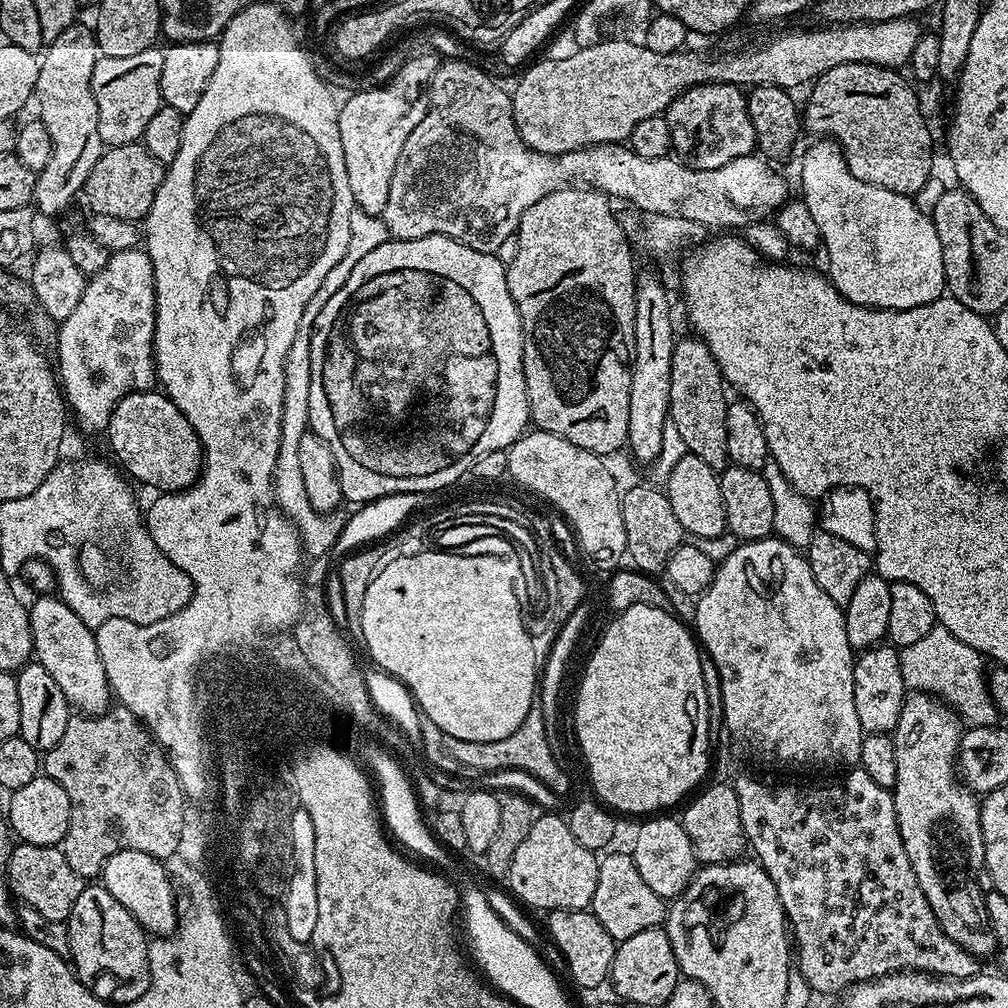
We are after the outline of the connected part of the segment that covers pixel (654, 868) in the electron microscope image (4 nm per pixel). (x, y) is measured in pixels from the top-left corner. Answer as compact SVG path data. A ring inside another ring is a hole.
M656 814L644 822L632 840L632 861L638 874L642 874L642 882L646 882L646 886L650 886L656 896L671 902L683 894L697 872L698 861L694 846L690 846L690 838L686 838L683 823L677 817L675 820L672 814Z

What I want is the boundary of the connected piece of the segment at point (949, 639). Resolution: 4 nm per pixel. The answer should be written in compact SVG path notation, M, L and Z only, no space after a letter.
M934 627L930 634L914 642L914 646L899 649L899 654L905 689L931 694L947 705L965 725L973 728L987 728L997 723L996 705L988 692L985 657L978 650L966 646L966 642L954 638L950 630Z

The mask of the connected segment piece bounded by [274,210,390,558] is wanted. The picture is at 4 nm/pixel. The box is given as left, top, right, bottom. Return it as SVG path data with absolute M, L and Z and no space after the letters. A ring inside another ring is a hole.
M356 210L352 214L352 229L350 230L350 246L346 246L346 254L342 254L342 262L332 267L330 274L318 286L314 298L306 306L302 314L302 322L294 334L294 342L290 346L288 356L284 359L284 409L282 410L282 434L280 435L280 453L276 463L274 487L276 489L276 503L280 505L284 515L295 524L300 531L300 538L305 553L309 557L328 556L333 551L340 531L344 528L345 517L340 514L325 514L316 512L310 506L310 498L306 498L306 482L302 482L302 466L298 462L298 444L308 431L308 415L310 414L310 342L312 341L312 327L326 302L342 290L346 278L350 278L350 270L370 254L378 246L389 240L388 228L380 216L370 216Z

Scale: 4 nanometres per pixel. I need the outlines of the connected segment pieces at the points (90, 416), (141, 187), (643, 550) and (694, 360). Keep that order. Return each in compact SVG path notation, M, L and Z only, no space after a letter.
M139 247L122 249L113 251L109 255L106 266L102 266L102 270L98 270L87 281L85 292L82 294L81 301L71 311L70 316L66 318L60 325L60 364L58 360L58 380L62 385L62 391L66 397L67 407L76 415L76 420L88 432L103 433L108 427L112 411L118 400L121 400L126 394L131 392L149 391L157 383L156 379L156 358L152 350L154 342L154 330L156 329L156 291L154 290L154 270L152 263L148 257L147 251L141 250Z
M143 143L108 148L98 158L94 170L90 170L82 200L88 203L89 213L133 222L143 221L154 202L154 194L158 194L158 186L162 186L165 171L165 165L150 155Z
M636 484L633 488L624 488L620 505L622 506L622 522L626 526L626 542L628 543L627 559L639 571L656 574L668 563L670 554L679 544L685 543L684 527L678 522L674 510L670 506L667 495L648 484Z
M699 339L676 340L674 354L670 362L670 402L668 418L676 427L687 451L702 458L706 466L716 473L729 467L730 461L726 450L726 410L730 397L724 393L726 381L720 374L720 367L707 347Z

